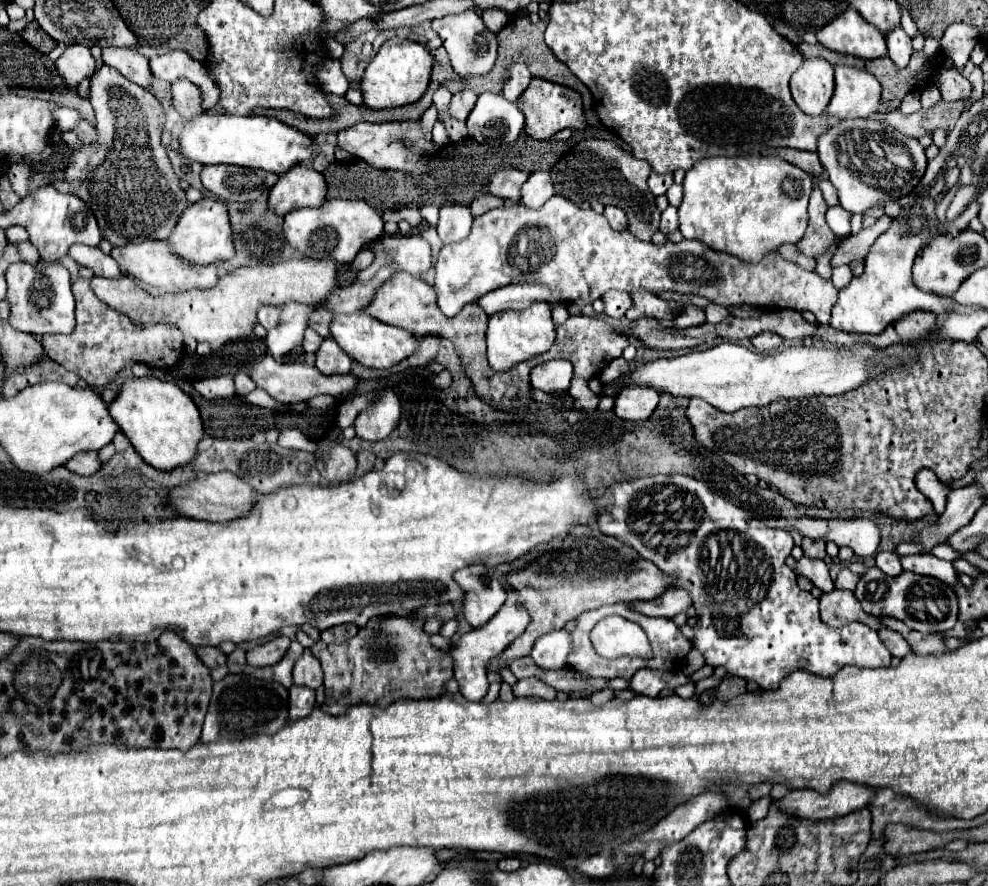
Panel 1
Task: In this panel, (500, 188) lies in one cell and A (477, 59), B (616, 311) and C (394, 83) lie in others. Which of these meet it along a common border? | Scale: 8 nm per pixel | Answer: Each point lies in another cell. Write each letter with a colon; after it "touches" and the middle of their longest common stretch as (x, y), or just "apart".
A: apart
B: apart
C: apart

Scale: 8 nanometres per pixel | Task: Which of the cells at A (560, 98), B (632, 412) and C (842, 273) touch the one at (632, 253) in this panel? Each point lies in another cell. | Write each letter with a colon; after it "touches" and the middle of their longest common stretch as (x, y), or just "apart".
A: apart
B: apart
C: touches (834, 284)

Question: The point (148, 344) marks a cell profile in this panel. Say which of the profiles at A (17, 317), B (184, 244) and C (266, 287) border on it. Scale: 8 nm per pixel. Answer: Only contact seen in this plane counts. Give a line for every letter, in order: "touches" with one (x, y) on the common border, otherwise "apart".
A: touches (75, 317)
B: apart
C: touches (128, 316)

